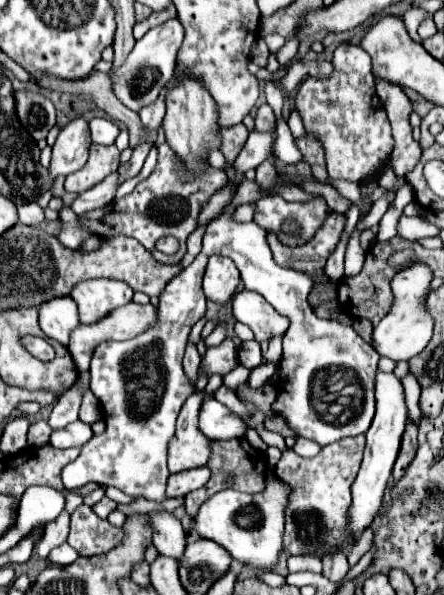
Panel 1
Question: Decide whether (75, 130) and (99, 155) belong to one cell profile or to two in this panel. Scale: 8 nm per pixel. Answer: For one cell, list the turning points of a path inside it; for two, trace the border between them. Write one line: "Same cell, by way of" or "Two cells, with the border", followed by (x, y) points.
Two cells, with the border (66, 177), (84, 167), (84, 164), (86, 164), (90, 157), (90, 146), (93, 143)

